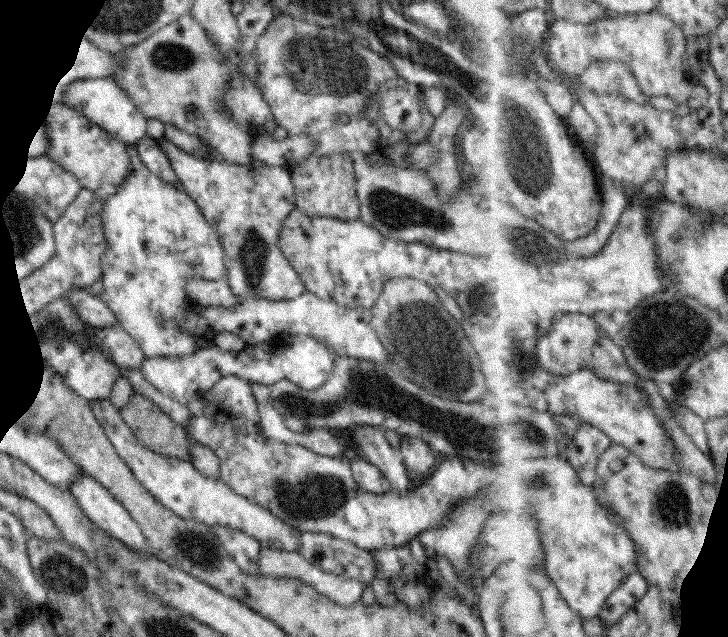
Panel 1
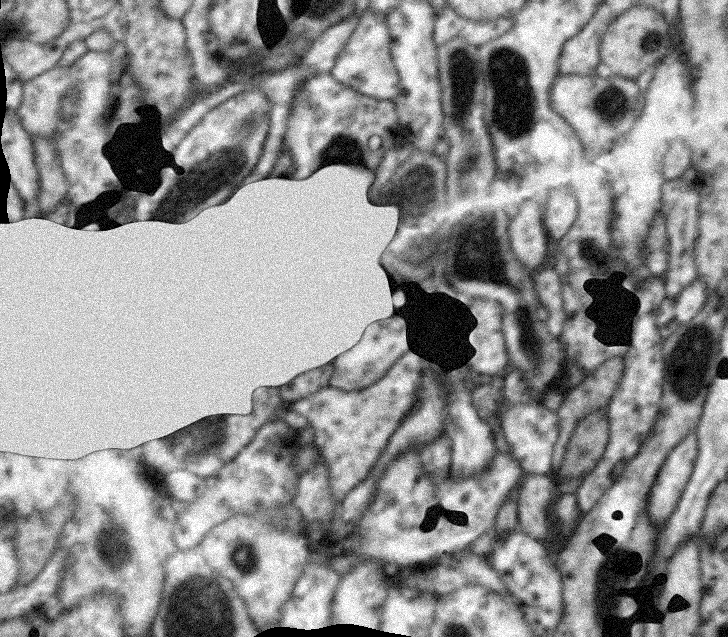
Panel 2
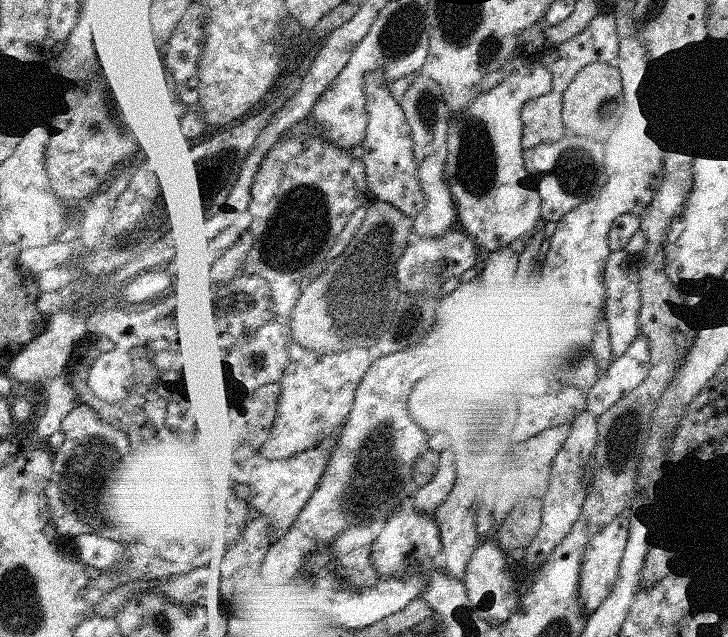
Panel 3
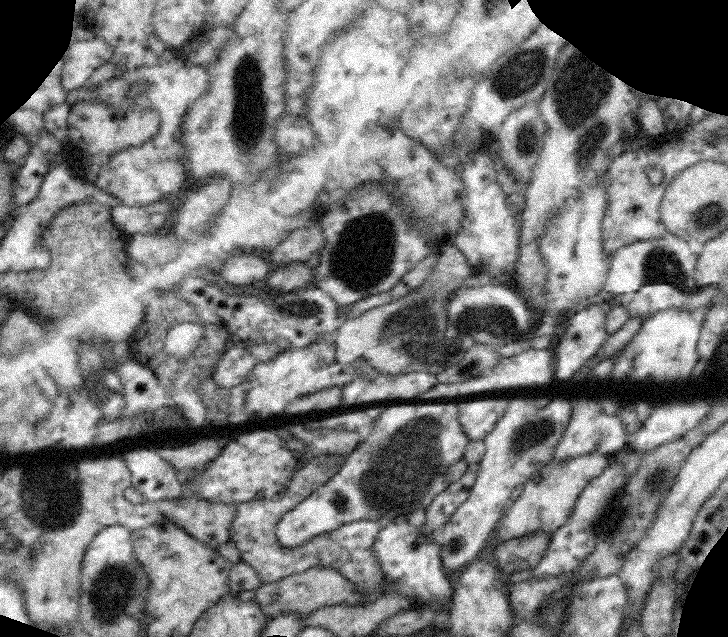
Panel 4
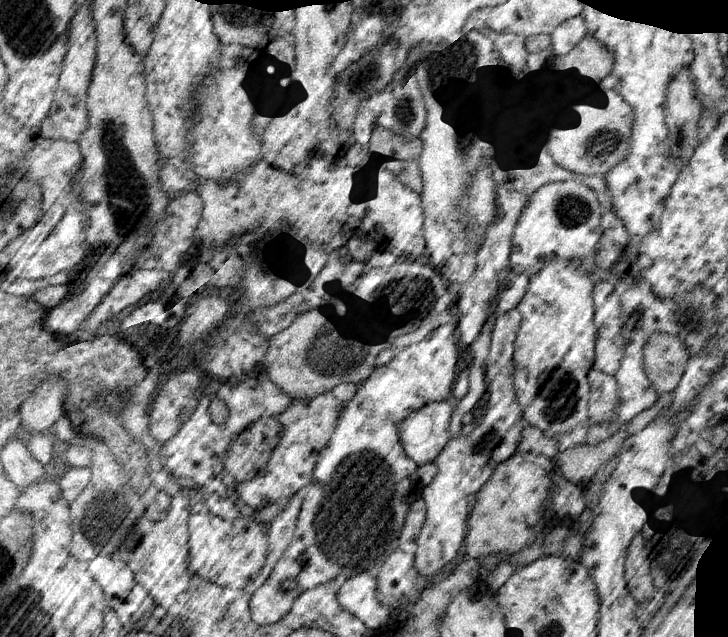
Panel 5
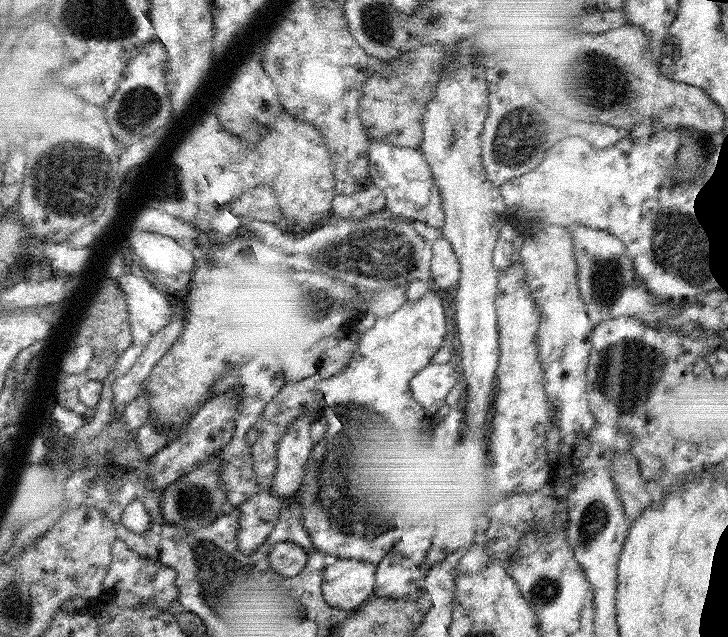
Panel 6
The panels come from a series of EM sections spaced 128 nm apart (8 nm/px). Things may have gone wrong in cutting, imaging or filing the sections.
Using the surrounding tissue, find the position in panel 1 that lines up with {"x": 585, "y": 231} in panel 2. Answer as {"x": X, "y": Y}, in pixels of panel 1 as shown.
{"x": 351, "y": 495}

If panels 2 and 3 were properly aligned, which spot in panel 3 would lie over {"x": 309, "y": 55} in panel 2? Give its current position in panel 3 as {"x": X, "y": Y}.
{"x": 275, "y": 105}

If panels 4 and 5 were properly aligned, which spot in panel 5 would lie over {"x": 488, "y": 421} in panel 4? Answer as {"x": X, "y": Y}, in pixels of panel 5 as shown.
{"x": 424, "y": 442}

